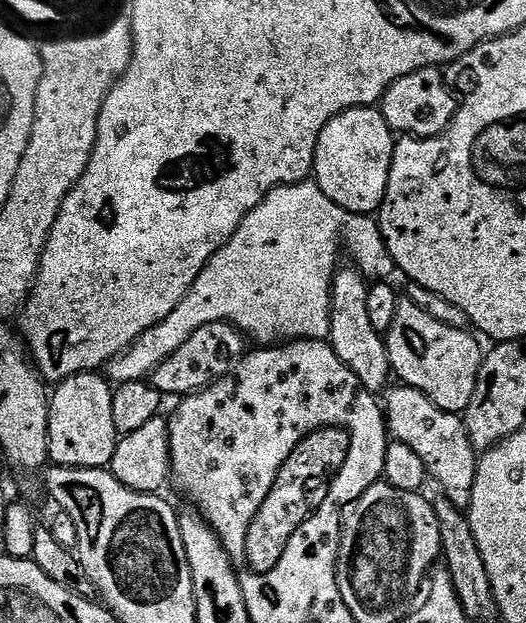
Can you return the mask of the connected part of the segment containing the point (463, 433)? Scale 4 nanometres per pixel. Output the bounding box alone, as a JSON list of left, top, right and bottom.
[382,383,478,511]

